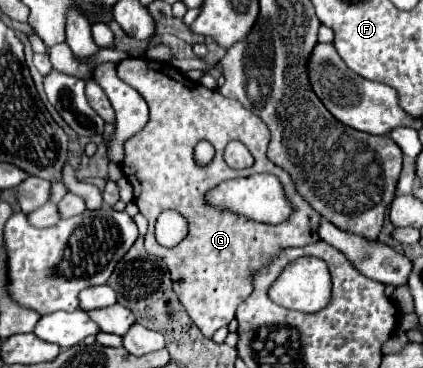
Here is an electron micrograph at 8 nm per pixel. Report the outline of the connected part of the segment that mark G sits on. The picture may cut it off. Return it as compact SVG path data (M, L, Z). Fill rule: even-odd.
M125 58L125 60L121 60L117 64L117 76L125 84L135 88L145 98L145 102L149 104L149 116L151 116L149 126L145 126L141 132L137 132L135 136L131 136L125 142L125 158L121 162L121 170L125 172L125 178L133 186L133 200L137 202L141 214L149 222L149 230L145 234L145 248L147 248L149 254L159 256L167 264L177 298L185 306L185 310L191 316L191 320L195 322L195 326L207 338L211 338L213 332L217 332L221 326L227 326L235 318L235 310L239 308L239 304L249 298L249 294L253 292L253 274L257 270L267 266L285 248L307 246L307 244L313 244L313 242L319 240L317 230L319 230L321 214L315 212L311 208L311 204L307 200L303 200L303 196L295 190L295 182L291 182L291 176L283 168L269 162L269 158L265 154L267 152L267 142L269 142L267 126L261 122L261 118L257 114L251 114L251 110L243 108L241 102L223 98L219 92L209 90L203 84L189 80L183 72L173 68L171 64L159 64L159 62L153 62L153 60L147 60L147 58ZM199 140L209 140L215 146L215 158L207 166L199 166L193 160L193 150L195 150L195 144ZM229 140L241 140L249 148L249 152L255 158L255 164L251 168L233 170L225 164L223 148ZM257 172L269 172L269 174L279 176L279 180L285 186L285 192L287 192L289 200L295 206L295 212L293 212L291 220L287 220L283 224L277 224L277 226L269 226L269 224L247 220L239 214L231 214L229 210L213 208L205 200L205 194L211 188L219 186L219 182L239 178L239 176L251 176L251 174L257 174ZM165 208L181 212L189 222L189 234L175 248L163 248L155 242L155 218Z

